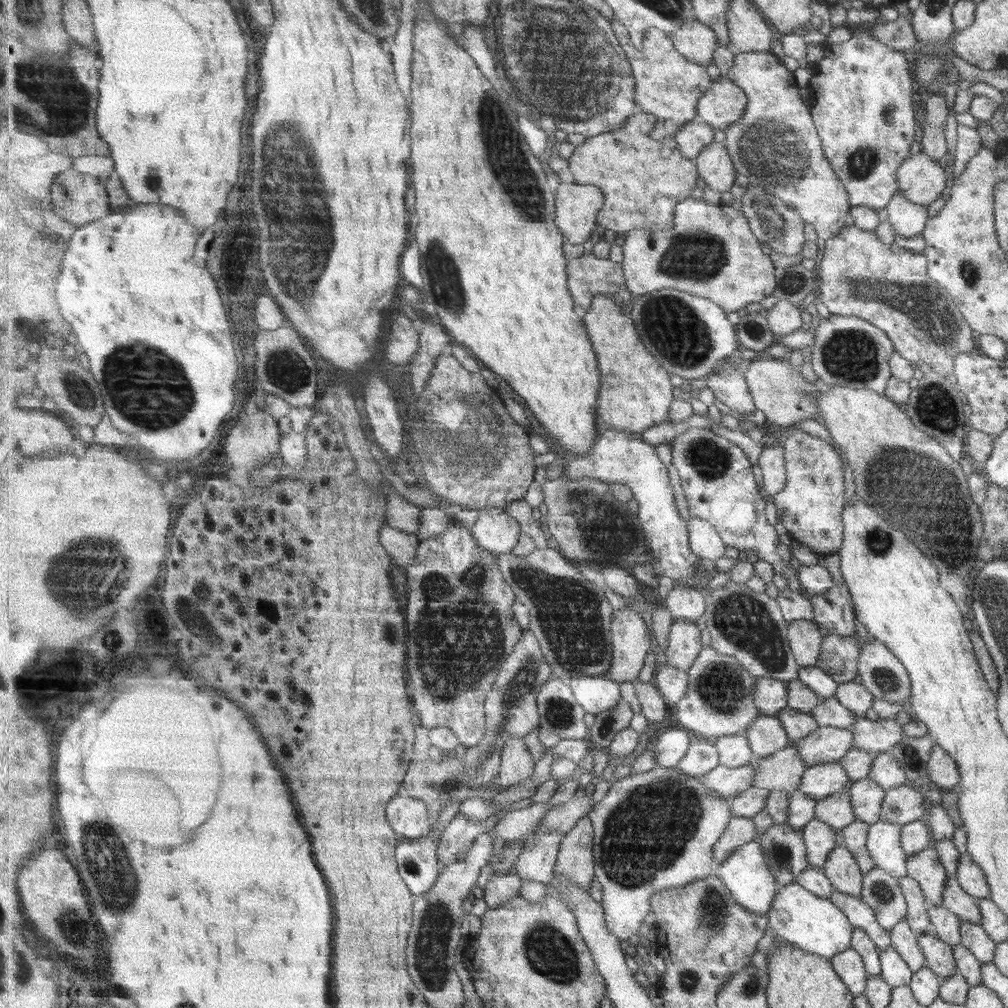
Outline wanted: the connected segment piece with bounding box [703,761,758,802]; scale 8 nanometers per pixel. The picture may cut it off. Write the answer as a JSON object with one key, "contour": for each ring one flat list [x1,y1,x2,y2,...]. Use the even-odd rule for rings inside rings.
{"contour":[[755,761,739,768,719,765,703,778,707,788,710,788,725,800,733,802,742,792,754,786,757,771]]}

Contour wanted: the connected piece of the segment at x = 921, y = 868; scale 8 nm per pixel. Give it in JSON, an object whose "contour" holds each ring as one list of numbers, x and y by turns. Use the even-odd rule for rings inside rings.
{"contour":[[925,848,905,858,906,876,915,880,927,904,941,905,941,894,946,880,933,848]]}

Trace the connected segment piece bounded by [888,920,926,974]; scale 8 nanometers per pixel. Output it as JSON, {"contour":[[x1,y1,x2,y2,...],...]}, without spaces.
{"contour":[[904,920,894,924,888,930,888,935,891,948,901,957,912,974,926,965,925,957,916,941,917,934]]}

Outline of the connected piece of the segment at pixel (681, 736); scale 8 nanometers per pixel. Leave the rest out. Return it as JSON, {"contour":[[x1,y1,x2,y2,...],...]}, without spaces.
{"contour":[[668,729,656,739,650,741,654,749,656,761,662,767,677,767,681,759,687,754,691,743,687,729]]}

